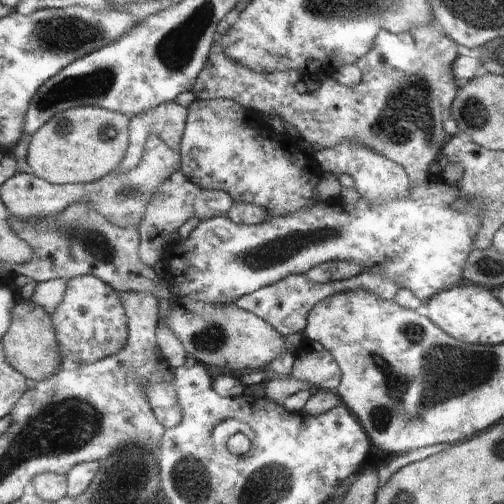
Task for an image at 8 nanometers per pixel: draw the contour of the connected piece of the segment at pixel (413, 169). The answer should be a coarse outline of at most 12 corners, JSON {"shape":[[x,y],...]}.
{"shape":[[433,25],[381,28],[357,87],[300,93],[214,42],[192,92],[432,177],[460,85]]}

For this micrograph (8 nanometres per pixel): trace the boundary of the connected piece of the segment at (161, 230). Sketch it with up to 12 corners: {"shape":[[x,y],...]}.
{"shape":[[174,171],[147,202],[137,255],[154,267],[172,229],[226,216],[228,193]]}

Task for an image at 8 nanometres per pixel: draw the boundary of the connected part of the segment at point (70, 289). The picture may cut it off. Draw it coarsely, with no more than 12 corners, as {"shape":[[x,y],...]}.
{"shape":[[71,278],[51,321],[61,363],[95,363],[130,338],[120,294]]}

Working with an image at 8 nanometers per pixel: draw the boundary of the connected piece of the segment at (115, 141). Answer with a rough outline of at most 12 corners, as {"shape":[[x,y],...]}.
{"shape":[[84,105],[34,132],[26,162],[86,184],[126,158],[131,121]]}

